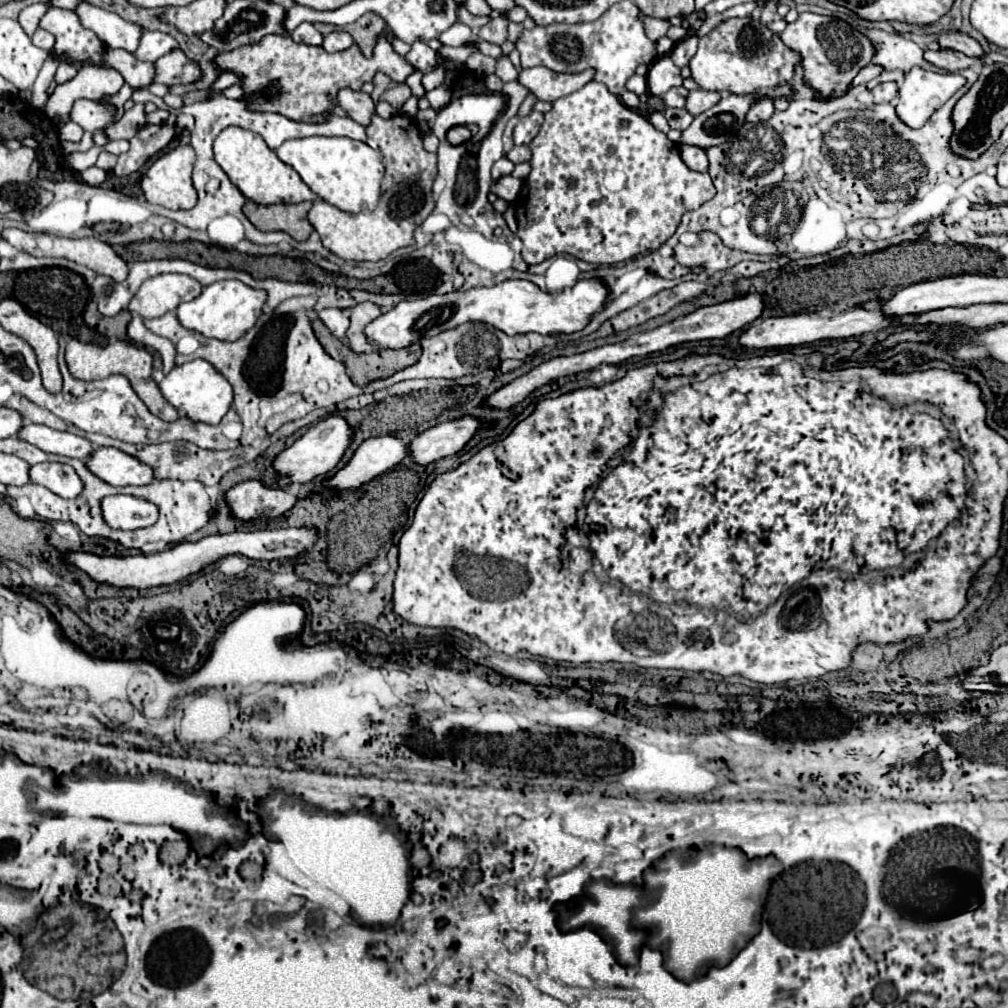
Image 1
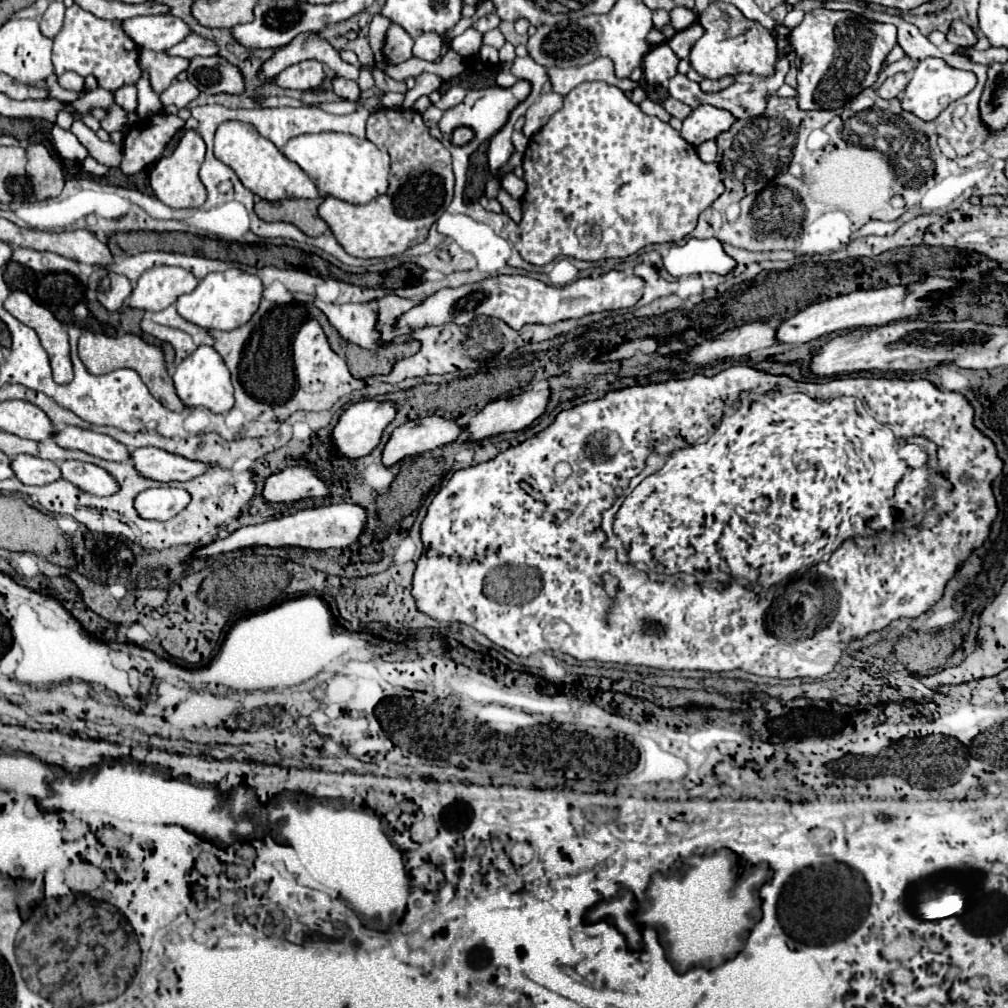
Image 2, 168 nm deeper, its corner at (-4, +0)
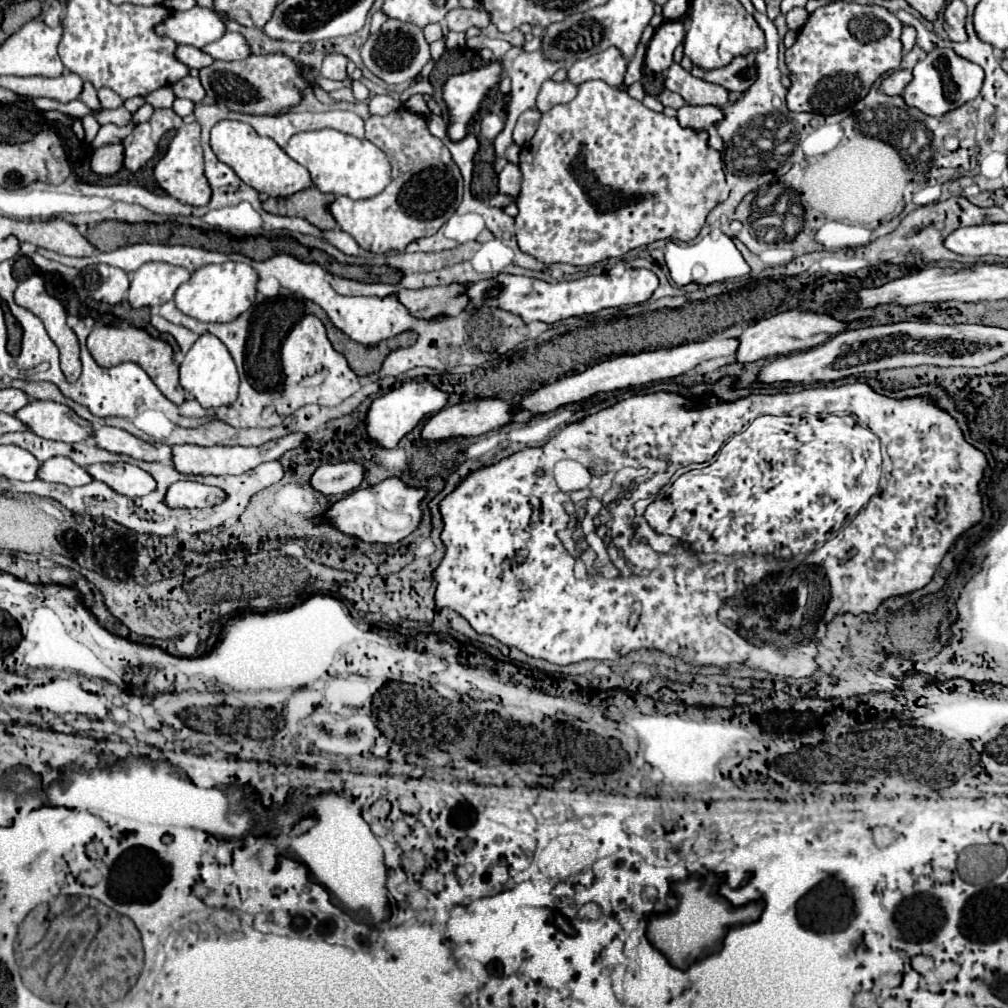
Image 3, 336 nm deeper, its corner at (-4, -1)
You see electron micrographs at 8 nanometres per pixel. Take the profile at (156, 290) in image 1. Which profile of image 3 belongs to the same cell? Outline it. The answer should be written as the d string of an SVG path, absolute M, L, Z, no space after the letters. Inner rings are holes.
M147 262L133 272L127 300L133 308L161 306L169 302L175 290L187 280L189 272L185 268L167 262Z

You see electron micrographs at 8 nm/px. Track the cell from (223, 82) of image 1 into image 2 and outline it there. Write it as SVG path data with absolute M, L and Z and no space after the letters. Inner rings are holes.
M299 33L289 45L275 49L273 57L269 57L267 61L261 63L257 77L271 79L271 77L279 75L283 69L287 69L289 65L305 61L305 59L315 59L315 61L323 63L331 73L335 73L339 77L353 79L353 81L357 81L357 77L359 77L359 69L345 63L339 57L339 53L331 47L331 43L321 39L317 33Z

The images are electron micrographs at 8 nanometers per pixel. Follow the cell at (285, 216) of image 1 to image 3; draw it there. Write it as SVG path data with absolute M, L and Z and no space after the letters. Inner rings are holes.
M311 186L287 198L263 198L263 210L281 216L301 216L321 230L333 230L337 226L329 210L333 200L333 194L323 194Z

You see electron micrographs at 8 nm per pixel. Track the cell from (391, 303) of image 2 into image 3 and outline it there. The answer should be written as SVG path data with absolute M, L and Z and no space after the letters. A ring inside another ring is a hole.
M447 284L447 286L431 286L419 290L399 290L397 296L417 318L433 318L437 314L457 316L463 312L471 300L465 294L465 284Z

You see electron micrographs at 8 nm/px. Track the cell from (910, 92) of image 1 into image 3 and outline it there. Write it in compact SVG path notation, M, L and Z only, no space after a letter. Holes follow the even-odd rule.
M935 48L915 64L913 80L907 84L903 92L903 100L909 106L919 108L929 116L943 116L949 110L955 110L965 102L977 98L983 86L983 78L985 78L985 72L979 64L973 64L957 56L951 48Z

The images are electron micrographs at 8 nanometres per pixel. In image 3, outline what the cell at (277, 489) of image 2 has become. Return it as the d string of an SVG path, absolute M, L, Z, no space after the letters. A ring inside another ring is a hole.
M357 462L325 464L311 476L311 486L321 494L347 494L361 486L365 466Z

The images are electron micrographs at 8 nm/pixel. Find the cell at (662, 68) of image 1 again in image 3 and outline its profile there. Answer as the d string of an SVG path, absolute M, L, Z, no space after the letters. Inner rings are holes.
M665 20L653 34L645 64L651 72L663 72L673 64L673 52L685 38L685 20Z

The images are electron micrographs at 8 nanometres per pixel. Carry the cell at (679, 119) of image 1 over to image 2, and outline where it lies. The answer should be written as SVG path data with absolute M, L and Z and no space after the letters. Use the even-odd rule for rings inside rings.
M669 97L665 103L663 103L663 107L667 109L667 113L669 115L673 115L673 117L677 117L677 119L687 119L689 115L691 115L691 111L693 109L689 109L689 105L685 105L685 103L681 103L681 101L677 101L677 99L673 99L673 97Z

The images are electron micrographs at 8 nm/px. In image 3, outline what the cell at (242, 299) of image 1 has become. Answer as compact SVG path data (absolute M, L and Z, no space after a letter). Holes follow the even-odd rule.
M227 260L223 264L207 264L197 268L191 278L181 284L175 292L175 306L201 322L231 322L233 318L237 318L239 314L243 314L245 310L251 308L251 304L255 302L255 284L257 284L259 276L257 272L245 264L245 262L233 262Z

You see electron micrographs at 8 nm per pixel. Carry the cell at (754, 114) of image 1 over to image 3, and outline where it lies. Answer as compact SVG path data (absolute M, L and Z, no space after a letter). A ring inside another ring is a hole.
M673 64L669 68L667 78L665 78L665 88L683 96L687 104L725 106L731 102L729 92L723 86L717 86L717 84L691 76L691 72L687 72L681 64Z

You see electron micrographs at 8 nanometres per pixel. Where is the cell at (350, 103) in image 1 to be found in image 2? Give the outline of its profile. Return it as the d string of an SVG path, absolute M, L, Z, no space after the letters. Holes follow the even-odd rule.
M333 77L331 87L345 101L359 103L359 99L361 99L361 89L359 89L359 85L355 81L349 81L349 79L343 79L343 77Z

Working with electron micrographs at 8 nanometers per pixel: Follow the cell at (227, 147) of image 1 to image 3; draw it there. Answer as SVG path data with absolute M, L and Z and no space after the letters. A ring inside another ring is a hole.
M221 120L211 130L211 148L215 156L231 166L235 174L251 188L255 188L259 194L267 196L291 196L299 190L305 190L311 186L311 178L307 168L297 164L293 158L289 158L271 138L259 136L249 124L237 122L237 120Z

